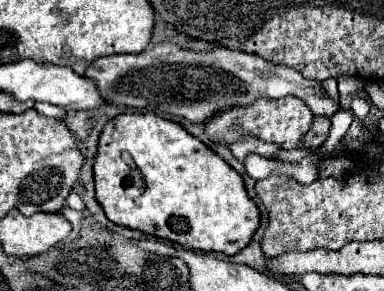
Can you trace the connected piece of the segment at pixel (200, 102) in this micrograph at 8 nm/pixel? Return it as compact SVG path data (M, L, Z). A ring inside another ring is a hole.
M160 43L154 49L136 55L108 55L94 59L84 77L96 83L100 95L108 103L154 113L170 113L192 123L206 123L210 115L234 105L254 103L258 97L282 99L286 95L296 95L322 117L332 117L342 109L338 101L328 97L322 83L302 77L302 73L292 67L282 67L258 55L232 49L198 53L180 45Z

